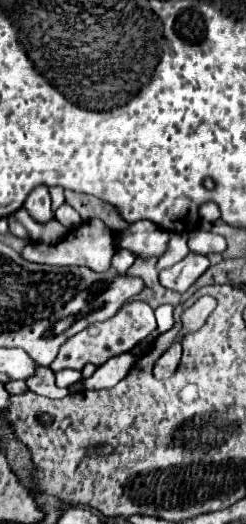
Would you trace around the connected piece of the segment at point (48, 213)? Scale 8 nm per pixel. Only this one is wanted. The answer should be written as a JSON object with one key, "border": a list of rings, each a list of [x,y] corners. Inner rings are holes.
{"border":[[[47,186],[35,188],[35,190],[27,196],[23,208],[27,210],[27,214],[29,214],[35,222],[41,222],[41,224],[51,222],[51,220],[55,218],[53,210],[51,210],[51,198],[49,198],[49,192],[47,192]]]}

